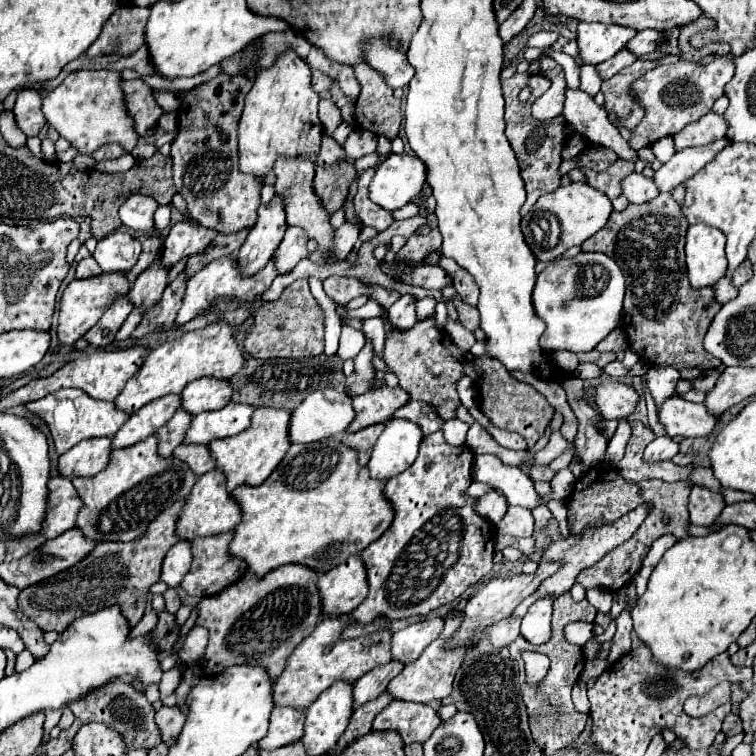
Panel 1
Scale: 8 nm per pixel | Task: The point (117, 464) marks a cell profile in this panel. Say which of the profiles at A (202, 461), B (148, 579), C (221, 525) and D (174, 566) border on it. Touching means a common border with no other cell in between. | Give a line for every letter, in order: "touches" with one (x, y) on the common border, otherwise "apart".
A: touches (185, 465)
B: touches (145, 528)
C: touches (191, 488)
D: apart

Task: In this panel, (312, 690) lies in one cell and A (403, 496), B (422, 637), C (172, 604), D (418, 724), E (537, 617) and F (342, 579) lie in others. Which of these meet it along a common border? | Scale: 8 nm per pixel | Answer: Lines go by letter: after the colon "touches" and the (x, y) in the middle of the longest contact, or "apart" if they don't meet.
A: touches (353, 620)
B: touches (389, 647)
C: apart
D: apart
E: apart
F: touches (335, 616)

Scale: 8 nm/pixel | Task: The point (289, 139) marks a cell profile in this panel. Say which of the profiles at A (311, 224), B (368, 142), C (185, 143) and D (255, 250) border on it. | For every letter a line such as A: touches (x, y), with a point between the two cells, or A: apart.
A: touches (293, 159)
B: apart
C: touches (237, 138)
D: apart

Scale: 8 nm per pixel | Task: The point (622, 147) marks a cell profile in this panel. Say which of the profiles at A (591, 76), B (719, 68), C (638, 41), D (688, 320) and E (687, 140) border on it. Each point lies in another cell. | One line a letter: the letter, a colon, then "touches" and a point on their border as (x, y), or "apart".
A: touches (586, 93)
B: touches (631, 146)
C: apart
D: apart
E: apart

